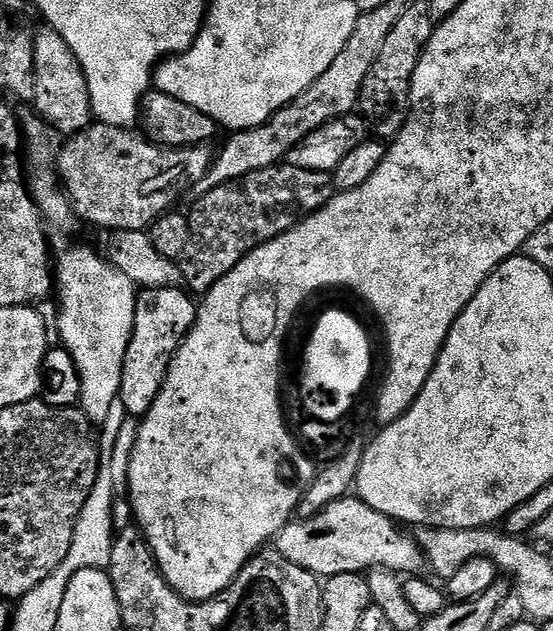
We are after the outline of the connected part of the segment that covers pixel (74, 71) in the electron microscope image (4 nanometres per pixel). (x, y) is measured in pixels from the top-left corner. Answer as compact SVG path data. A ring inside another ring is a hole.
M42 26L34 33L34 99L33 111L63 137L77 136L89 128L94 120L92 98L88 94L88 82L84 70L72 54L68 42L49 26Z

